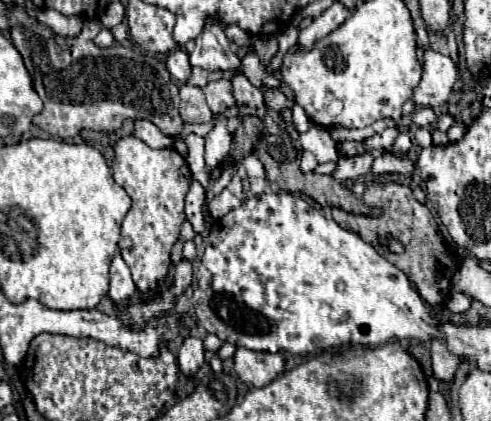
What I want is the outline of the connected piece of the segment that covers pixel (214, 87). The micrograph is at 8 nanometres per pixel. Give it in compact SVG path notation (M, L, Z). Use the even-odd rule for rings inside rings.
M222 78L216 82L208 82L204 92L206 92L206 100L208 100L212 114L222 114L228 110L228 94L230 94L230 108L236 104L232 88L230 88L230 80Z

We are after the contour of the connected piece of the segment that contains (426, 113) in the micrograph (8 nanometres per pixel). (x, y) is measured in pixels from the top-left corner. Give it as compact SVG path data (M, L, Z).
M422 108L414 112L412 124L419 127L433 125L437 118L432 108Z

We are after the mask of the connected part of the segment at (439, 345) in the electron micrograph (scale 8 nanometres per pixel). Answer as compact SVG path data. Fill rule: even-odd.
M434 338L430 342L430 348L432 348L432 370L434 370L434 376L438 380L450 382L450 378L454 376L454 372L458 368L460 358L450 354L448 348L446 348L446 342L440 340L440 338Z

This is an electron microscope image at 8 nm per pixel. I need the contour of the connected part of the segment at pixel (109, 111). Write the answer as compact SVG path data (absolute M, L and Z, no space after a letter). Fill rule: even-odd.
M12 2L6 8L10 38L24 58L34 90L44 102L44 110L34 116L34 124L44 132L60 140L72 140L84 128L108 134L118 130L126 118L150 120L168 136L180 132L184 122L178 112L178 86L170 78L164 62L124 46L98 48L92 42L96 24L100 24L96 20L86 22L86 30L78 36L64 38L30 16L24 6Z

